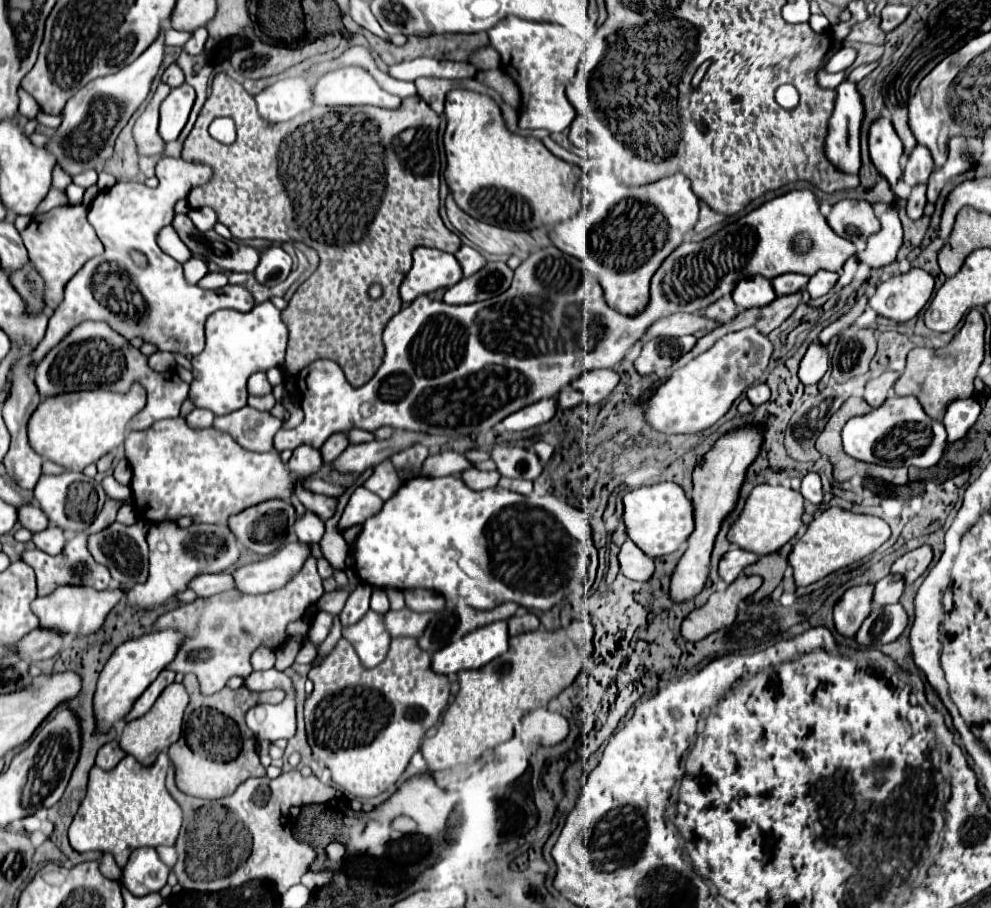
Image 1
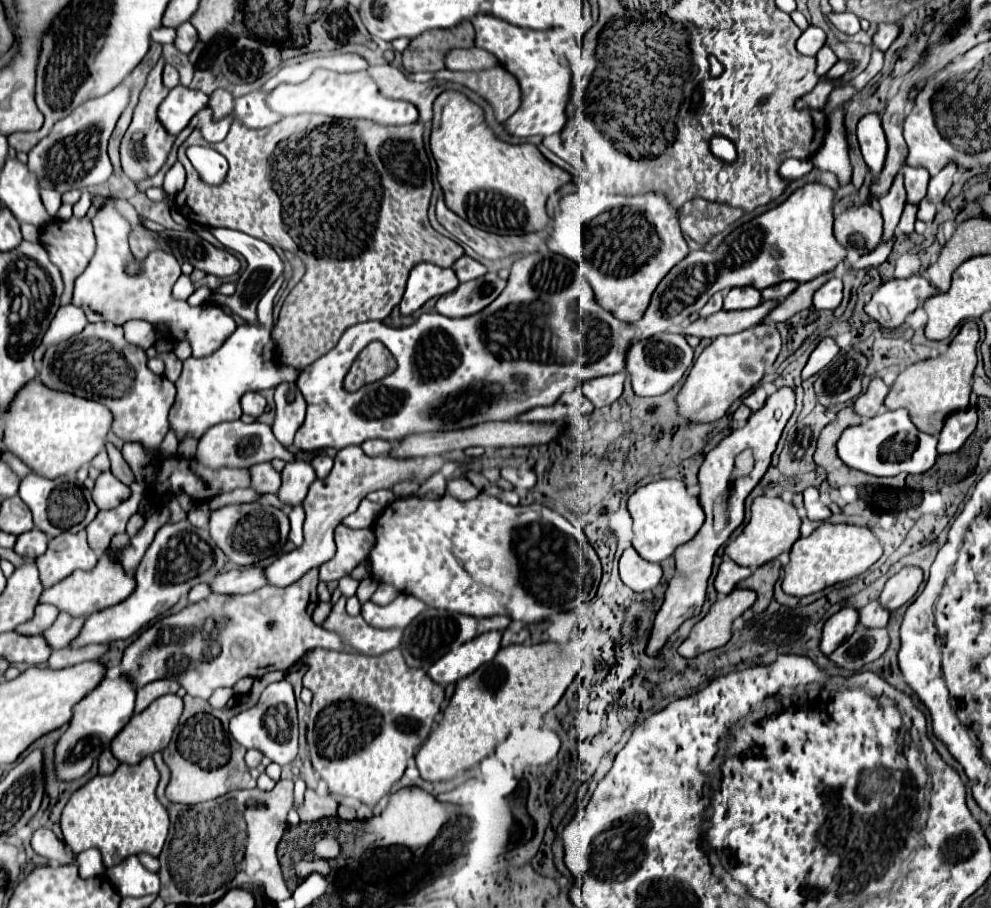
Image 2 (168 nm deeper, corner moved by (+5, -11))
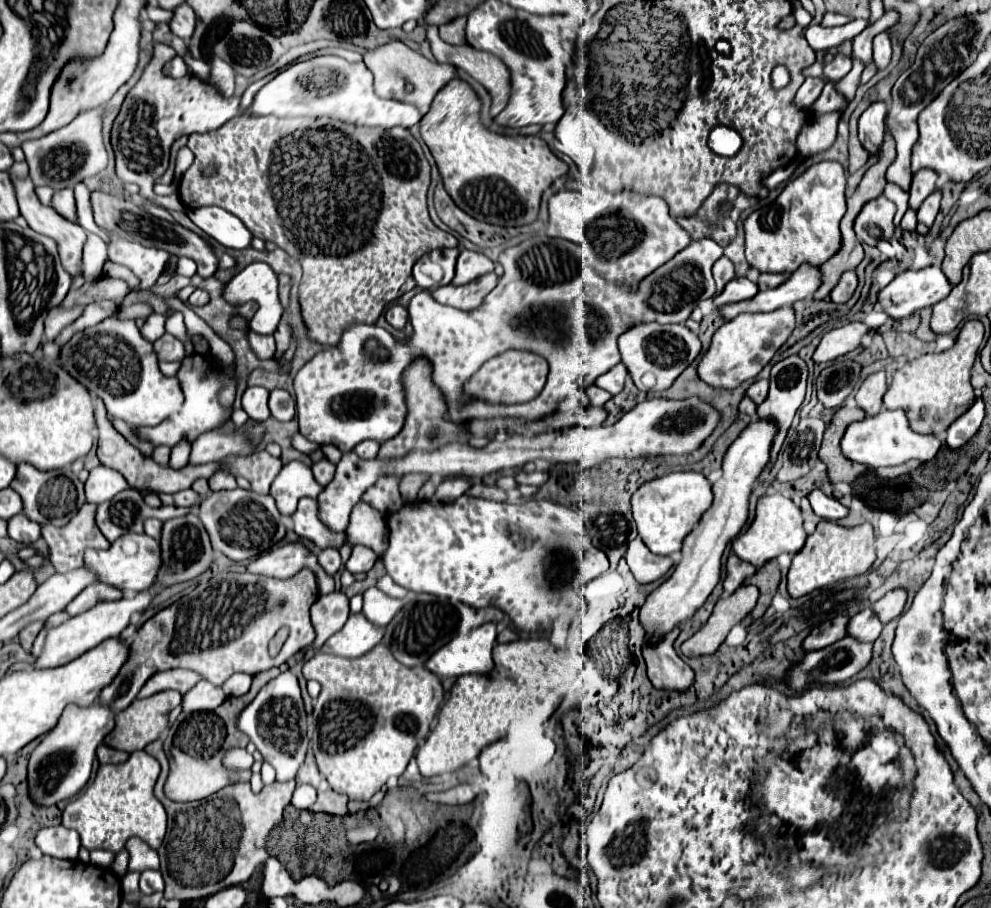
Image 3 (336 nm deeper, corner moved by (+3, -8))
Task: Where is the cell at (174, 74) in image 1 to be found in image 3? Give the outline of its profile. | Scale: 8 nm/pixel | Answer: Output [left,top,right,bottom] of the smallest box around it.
[168,56,188,78]

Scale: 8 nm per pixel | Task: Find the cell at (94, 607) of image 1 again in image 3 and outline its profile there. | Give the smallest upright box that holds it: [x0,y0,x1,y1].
[86,534,162,592]

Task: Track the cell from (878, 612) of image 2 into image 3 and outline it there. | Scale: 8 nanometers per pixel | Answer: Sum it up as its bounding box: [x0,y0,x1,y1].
[848,608,882,642]

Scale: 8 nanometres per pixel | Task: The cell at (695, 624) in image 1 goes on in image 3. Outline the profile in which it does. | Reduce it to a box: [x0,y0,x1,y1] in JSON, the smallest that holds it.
[682,586,758,656]

